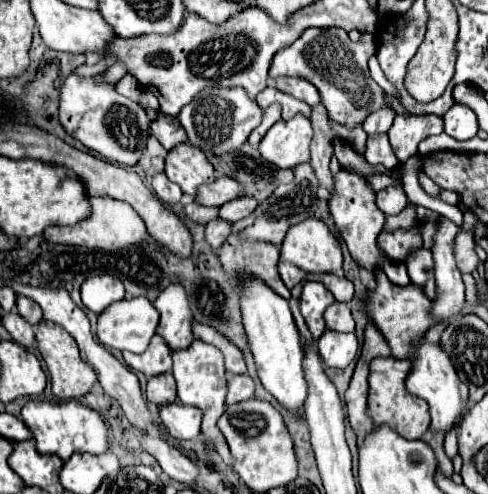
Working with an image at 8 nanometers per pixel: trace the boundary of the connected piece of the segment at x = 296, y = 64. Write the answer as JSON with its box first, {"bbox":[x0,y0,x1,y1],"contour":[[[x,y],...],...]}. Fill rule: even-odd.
{"bbox":[270,27,388,129],"contour":[[[338,27],[326,29],[306,29],[292,45],[278,51],[270,65],[270,79],[278,77],[300,77],[316,85],[320,91],[322,103],[328,109],[332,121],[342,127],[354,129],[360,125],[370,113],[388,107],[380,85],[370,77],[368,71],[368,57],[376,53],[374,35],[362,37],[362,41],[350,41],[348,33]]]}

